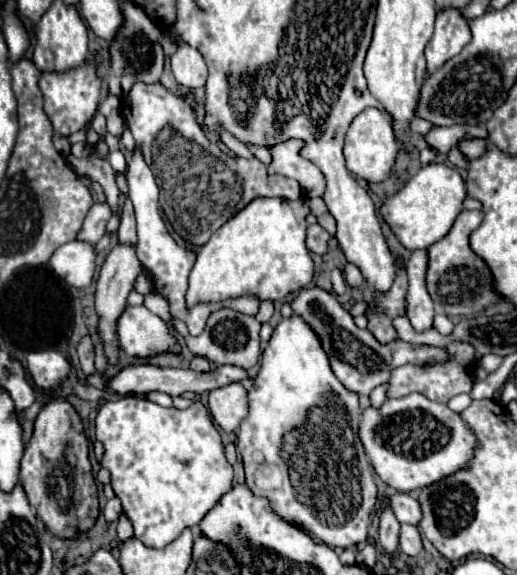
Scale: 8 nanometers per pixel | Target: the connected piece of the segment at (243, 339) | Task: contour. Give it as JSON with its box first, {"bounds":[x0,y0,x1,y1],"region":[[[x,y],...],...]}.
{"bounds":[145,292,261,370],"region":[[[151,292],[145,296],[145,306],[155,312],[159,318],[163,318],[167,324],[173,326],[173,330],[177,334],[181,334],[185,338],[185,344],[187,348],[195,354],[195,356],[203,356],[211,362],[215,362],[217,366],[223,366],[223,364],[233,364],[233,366],[241,366],[245,370],[253,368],[257,362],[259,362],[259,356],[261,356],[261,346],[259,346],[259,330],[261,330],[261,322],[255,318],[255,316],[247,316],[247,314],[241,314],[237,310],[231,310],[231,308],[221,308],[217,312],[213,312],[207,320],[207,326],[205,330],[197,336],[197,338],[191,338],[187,334],[187,326],[181,322],[181,320],[173,320],[169,316],[169,304],[165,298],[161,298],[159,294]]]}

